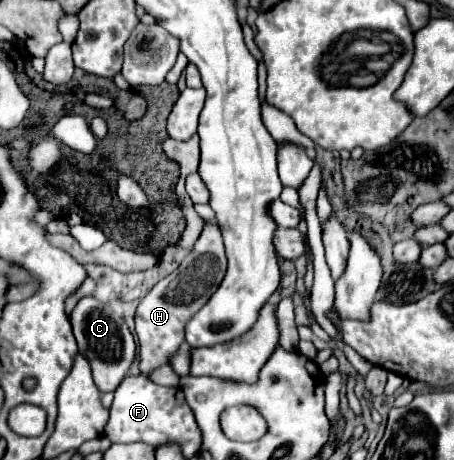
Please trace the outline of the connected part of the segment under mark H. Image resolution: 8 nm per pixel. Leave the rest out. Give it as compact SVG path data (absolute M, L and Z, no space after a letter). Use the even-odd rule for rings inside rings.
M204 225L198 243L182 265L164 277L154 289L140 301L136 309L136 333L140 341L140 373L150 375L154 369L168 365L184 343L184 325L194 317L198 309L206 305L210 295L220 287L226 275L226 253L220 229L214 225Z

